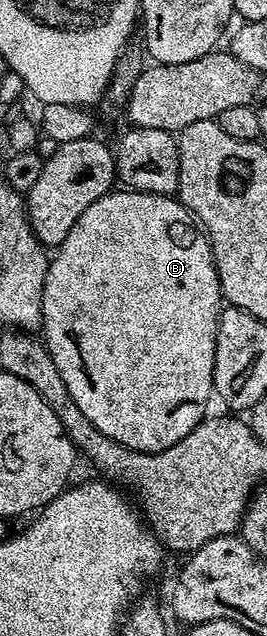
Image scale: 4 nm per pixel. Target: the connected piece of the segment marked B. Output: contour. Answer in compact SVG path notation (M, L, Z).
M110 191L104 193L79 219L75 219L75 227L67 231L67 239L56 246L54 255L46 271L46 281L42 291L42 319L40 328L45 331L43 340L49 348L51 359L55 359L55 367L59 367L59 375L63 375L63 383L67 383L67 391L71 391L71 399L103 435L115 439L115 443L123 443L123 447L134 449L140 453L158 453L167 447L175 447L179 439L187 439L191 431L207 416L205 408L209 405L209 396L214 396L213 372L215 371L215 343L217 342L217 320L221 318L223 298L217 268L213 262L213 248L209 245L208 236L199 228L192 213L181 204L176 196L164 193L139 193L136 191Z

